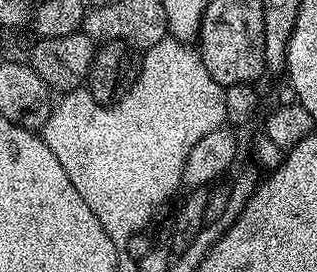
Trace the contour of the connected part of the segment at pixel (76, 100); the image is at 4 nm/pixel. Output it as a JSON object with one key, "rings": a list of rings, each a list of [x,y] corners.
{"rings":[[[168,36],[157,44],[146,47],[142,54],[141,61],[137,66],[135,82],[129,88],[129,92],[125,92],[125,96],[120,98],[118,102],[113,102],[110,106],[102,106],[97,100],[93,100],[90,90],[86,88],[71,90],[68,94],[62,95],[52,105],[51,114],[45,120],[41,129],[42,140],[45,144],[49,144],[49,152],[53,152],[53,156],[57,156],[61,168],[65,168],[65,176],[69,176],[69,181],[73,183],[73,188],[77,188],[81,200],[85,200],[85,204],[89,204],[89,212],[93,212],[93,216],[97,216],[97,220],[101,220],[101,228],[105,228],[105,232],[109,232],[109,240],[113,240],[113,244],[120,248],[126,248],[129,244],[129,236],[144,233],[152,225],[156,212],[164,209],[167,201],[178,190],[181,190],[185,160],[189,160],[189,152],[193,152],[193,147],[204,136],[209,136],[209,132],[220,129],[227,122],[225,88],[221,84],[217,84],[217,80],[213,80],[213,76],[209,76],[209,68],[205,68],[199,51],[194,45]]]}

